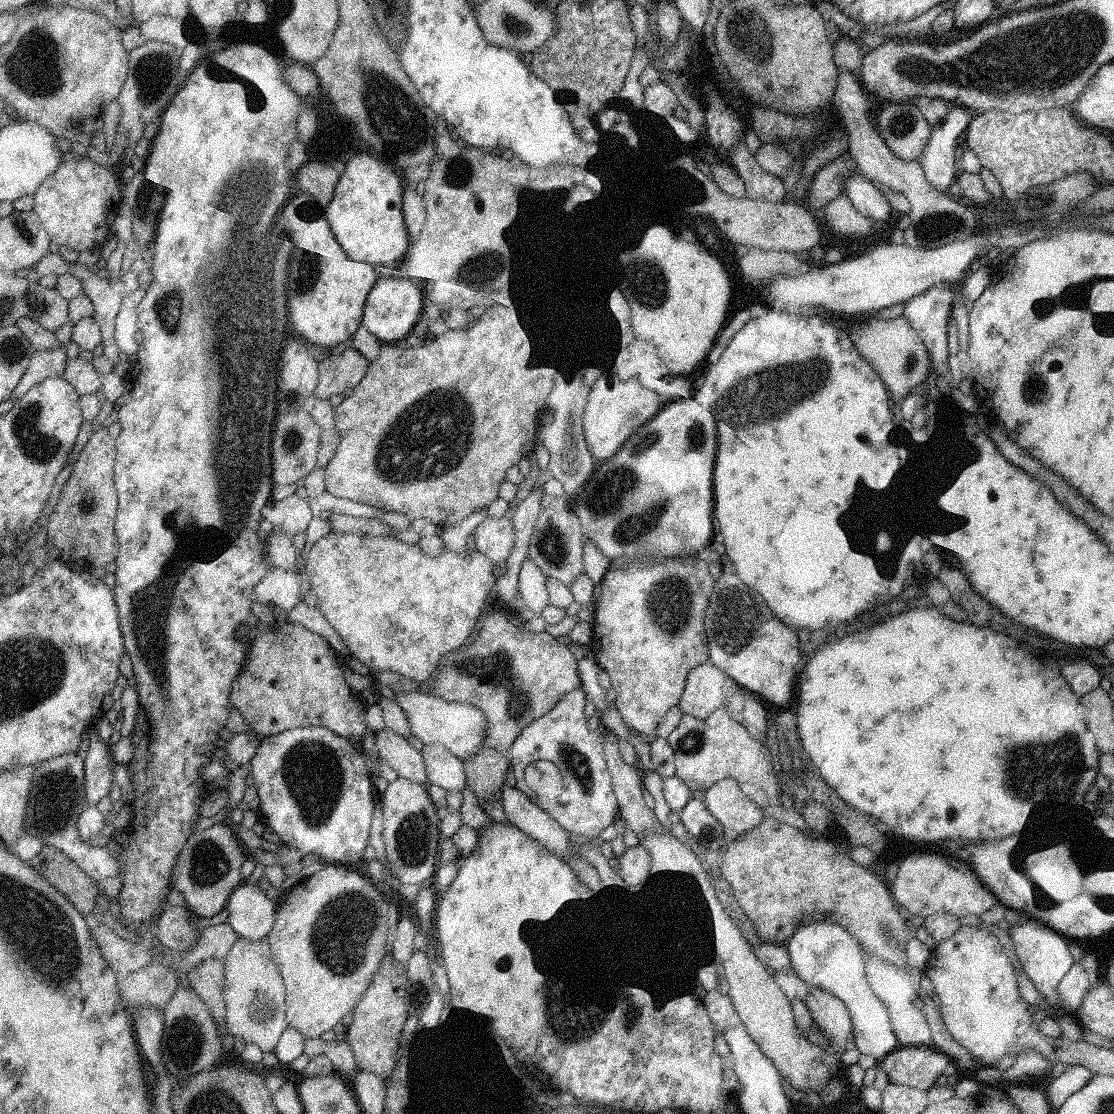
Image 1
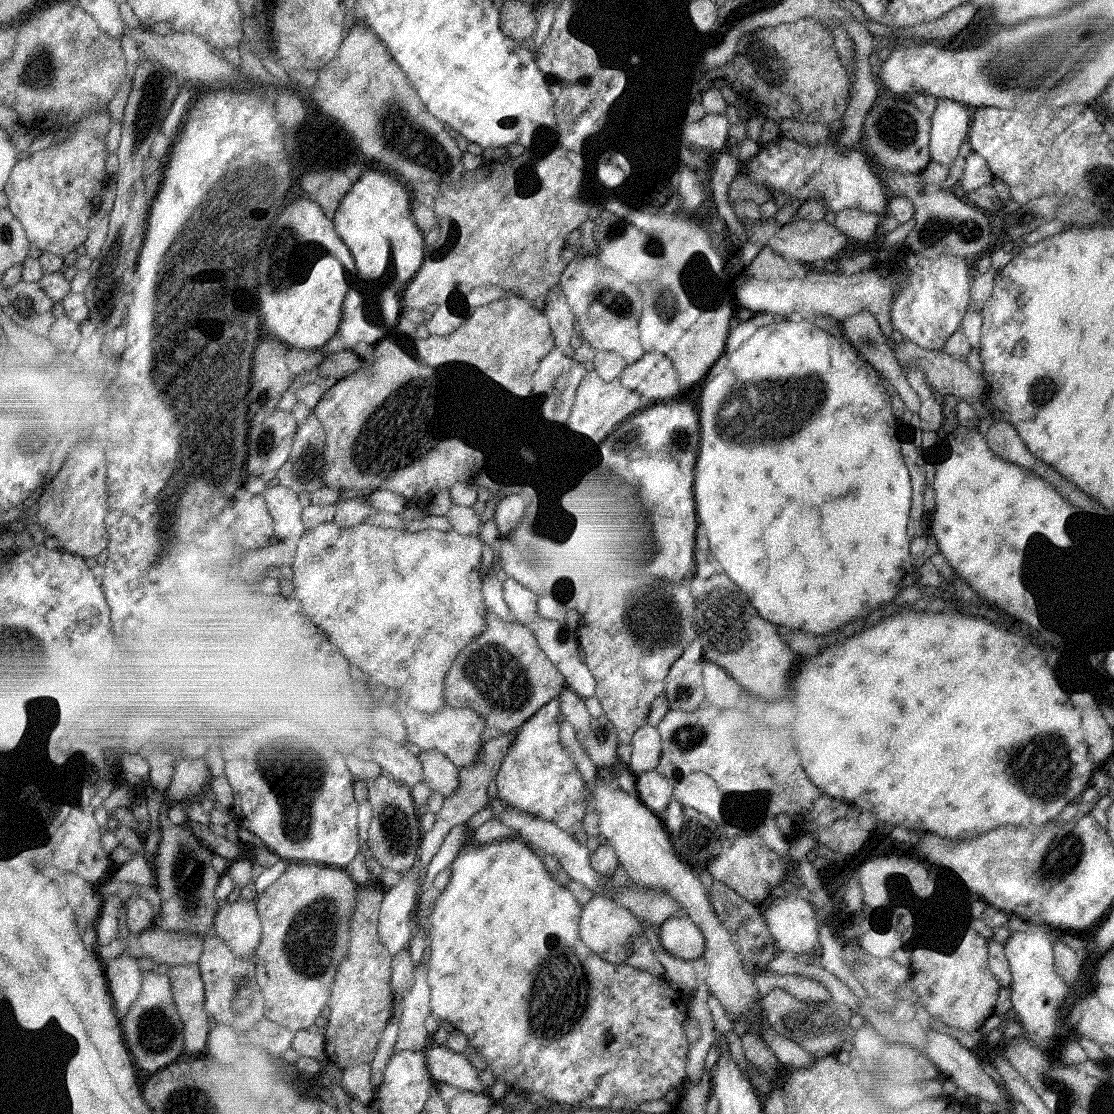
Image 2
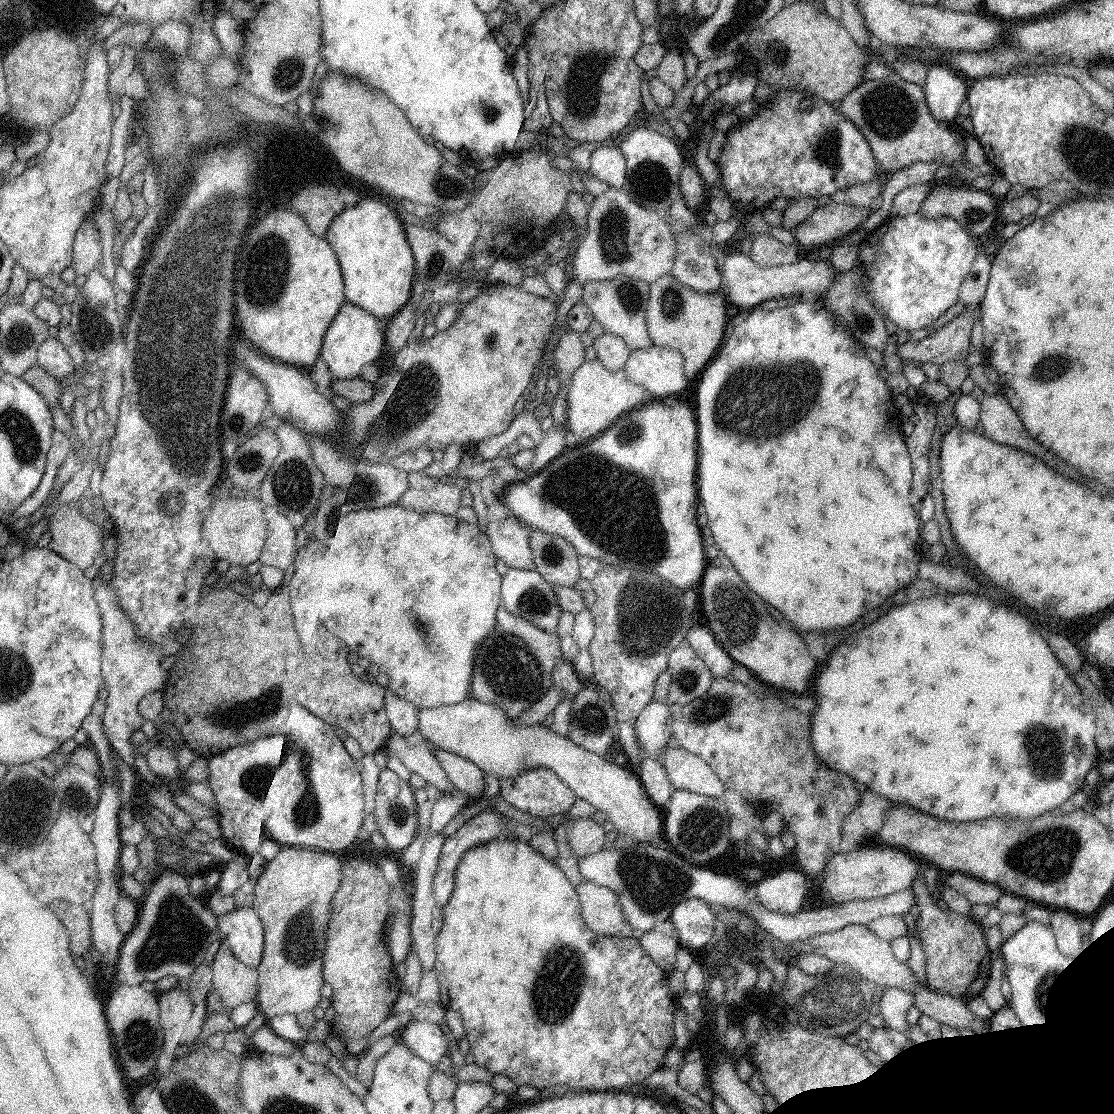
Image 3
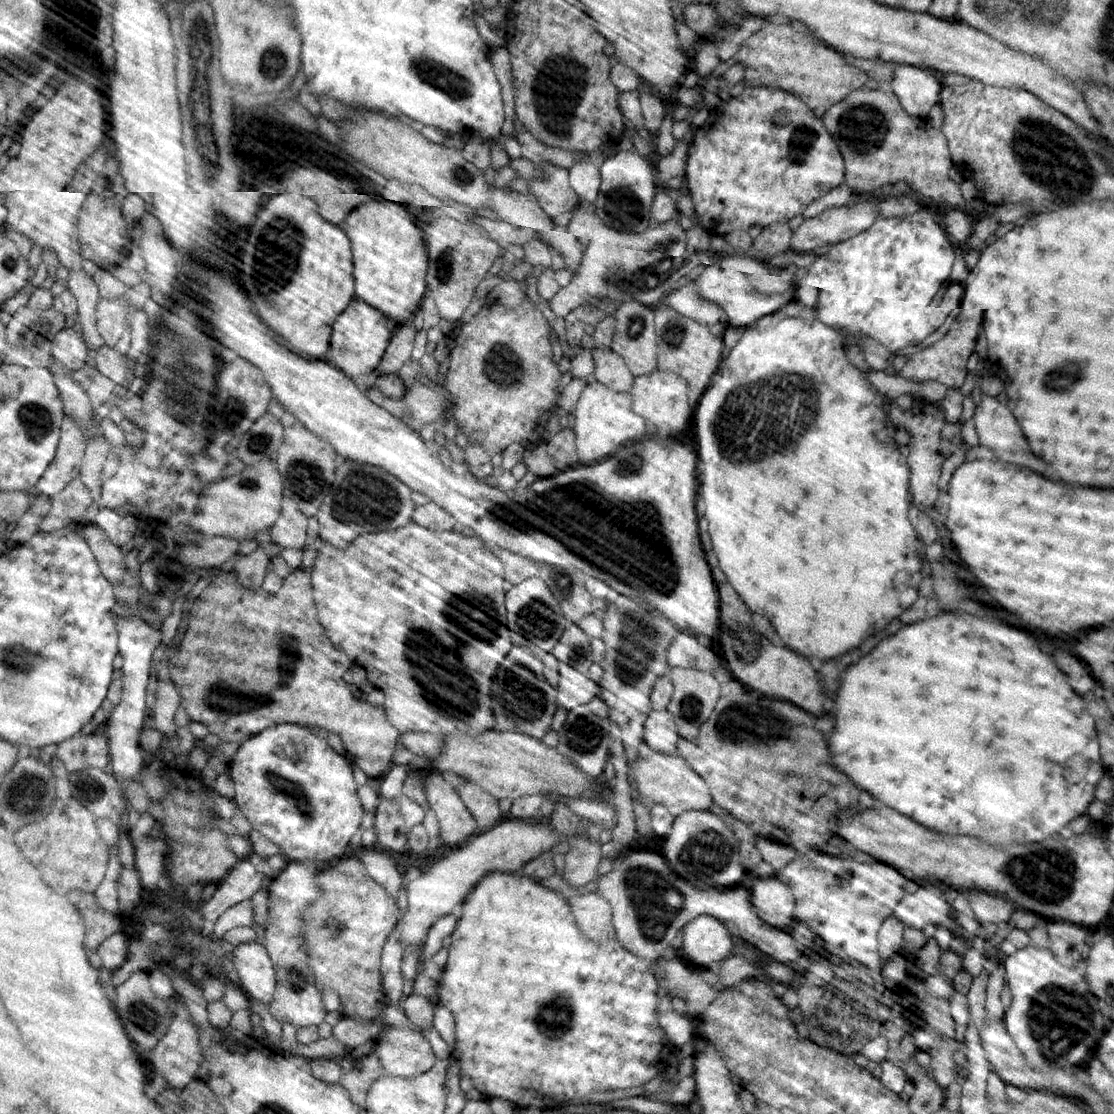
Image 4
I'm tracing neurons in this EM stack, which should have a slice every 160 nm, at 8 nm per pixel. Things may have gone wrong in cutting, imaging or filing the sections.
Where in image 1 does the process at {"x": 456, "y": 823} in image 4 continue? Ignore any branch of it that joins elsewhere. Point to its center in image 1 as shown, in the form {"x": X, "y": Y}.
{"x": 396, "y": 748}

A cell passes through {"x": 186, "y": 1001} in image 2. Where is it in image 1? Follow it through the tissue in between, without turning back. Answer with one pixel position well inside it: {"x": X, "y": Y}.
{"x": 209, "y": 978}

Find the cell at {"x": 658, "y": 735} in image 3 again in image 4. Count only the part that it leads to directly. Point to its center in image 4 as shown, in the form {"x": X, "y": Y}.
{"x": 661, "y": 734}

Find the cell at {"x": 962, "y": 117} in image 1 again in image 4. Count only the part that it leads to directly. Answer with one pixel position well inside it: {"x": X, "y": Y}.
{"x": 918, "y": 91}

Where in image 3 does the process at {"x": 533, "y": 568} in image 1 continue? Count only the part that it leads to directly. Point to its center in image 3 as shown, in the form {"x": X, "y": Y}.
{"x": 525, "y": 593}

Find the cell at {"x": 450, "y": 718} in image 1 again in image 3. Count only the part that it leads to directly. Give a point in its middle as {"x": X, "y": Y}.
{"x": 477, "y": 730}

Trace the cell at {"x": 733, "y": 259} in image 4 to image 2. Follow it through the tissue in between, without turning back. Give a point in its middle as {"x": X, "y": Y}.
{"x": 769, "y": 265}

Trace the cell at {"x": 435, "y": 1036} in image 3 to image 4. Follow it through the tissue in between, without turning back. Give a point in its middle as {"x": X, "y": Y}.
{"x": 404, "y": 1051}

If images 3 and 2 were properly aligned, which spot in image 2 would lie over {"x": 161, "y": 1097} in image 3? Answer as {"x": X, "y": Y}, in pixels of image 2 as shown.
{"x": 155, "y": 1113}

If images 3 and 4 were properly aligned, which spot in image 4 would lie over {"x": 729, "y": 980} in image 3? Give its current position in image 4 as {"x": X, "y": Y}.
{"x": 735, "y": 997}

